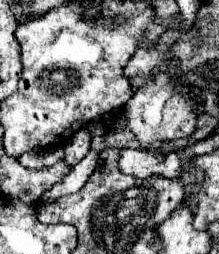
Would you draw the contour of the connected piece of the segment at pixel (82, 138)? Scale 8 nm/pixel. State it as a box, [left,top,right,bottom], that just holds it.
[64,128,92,164]

